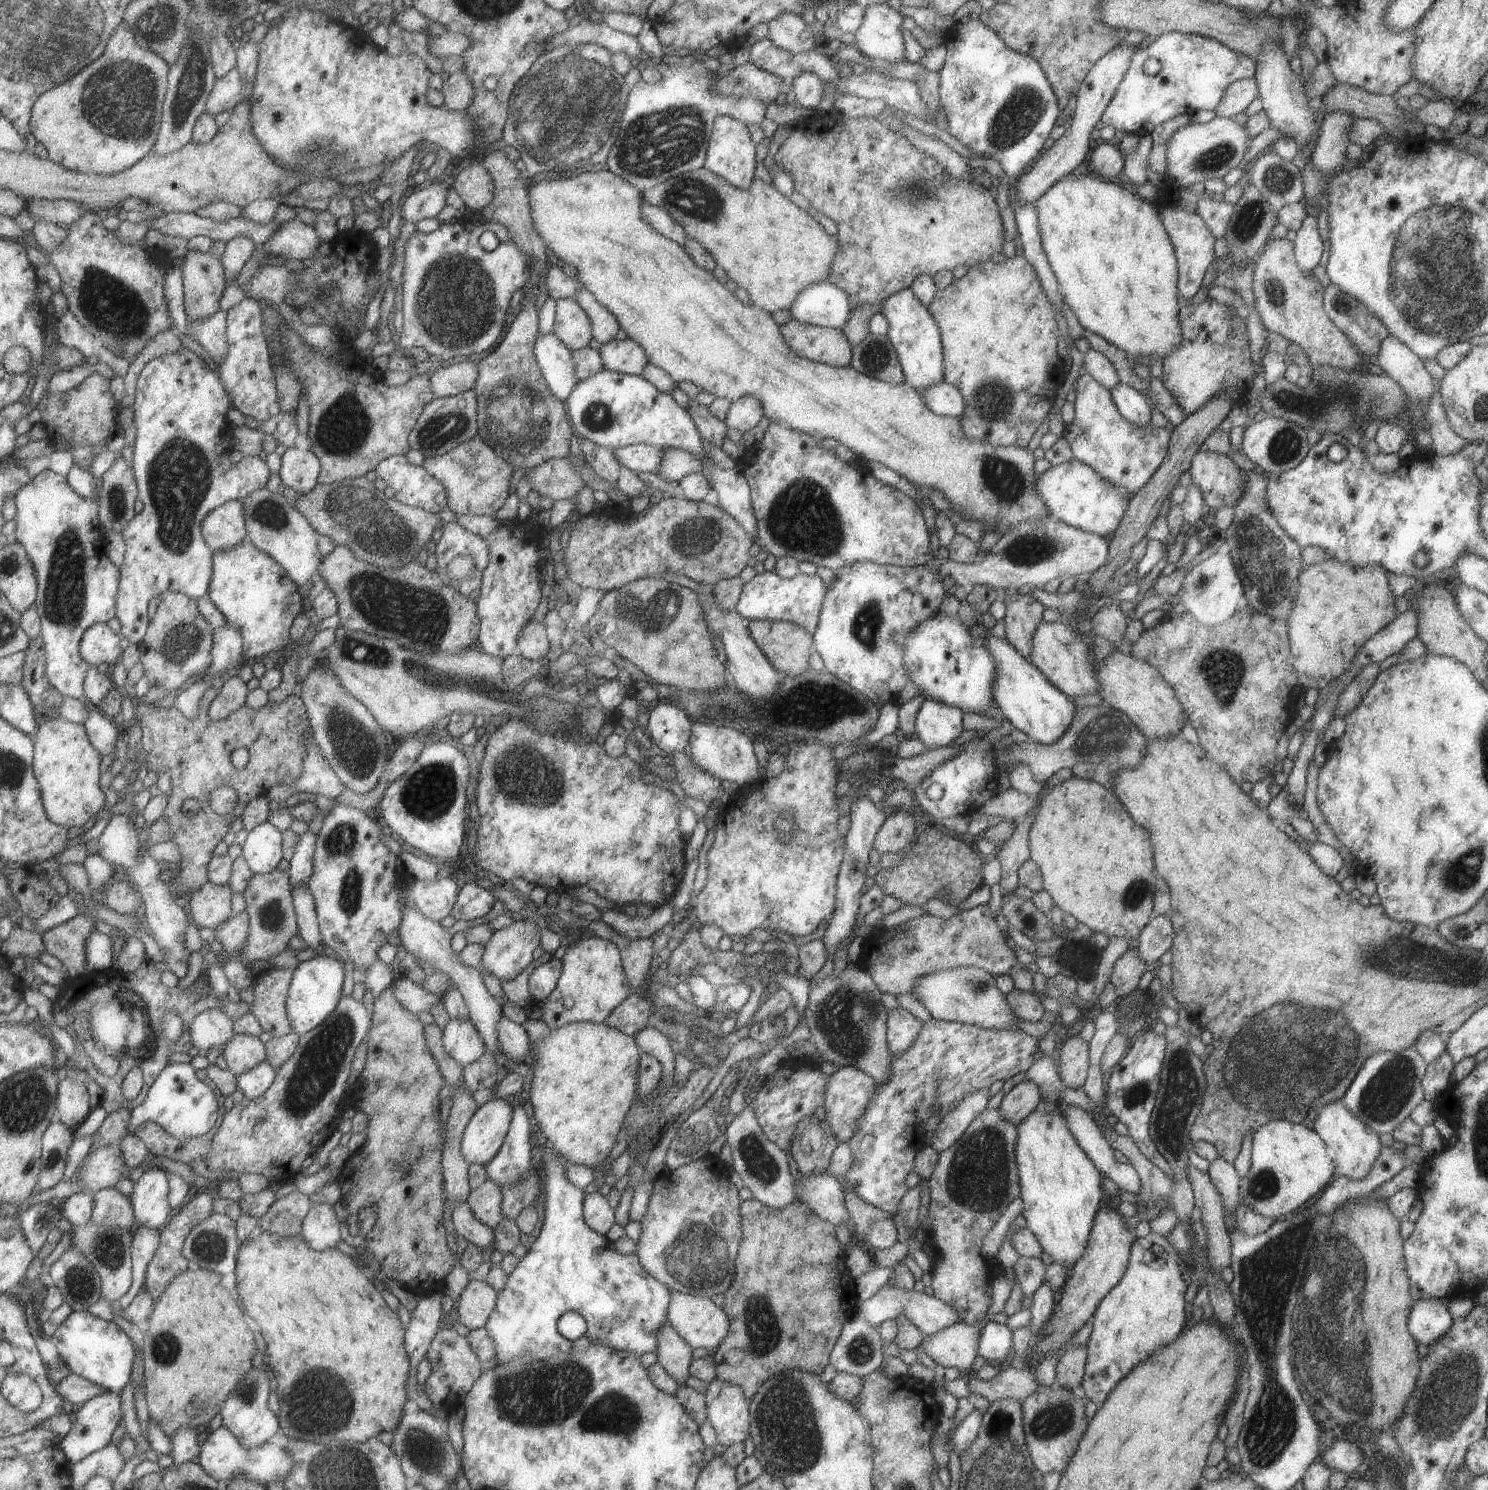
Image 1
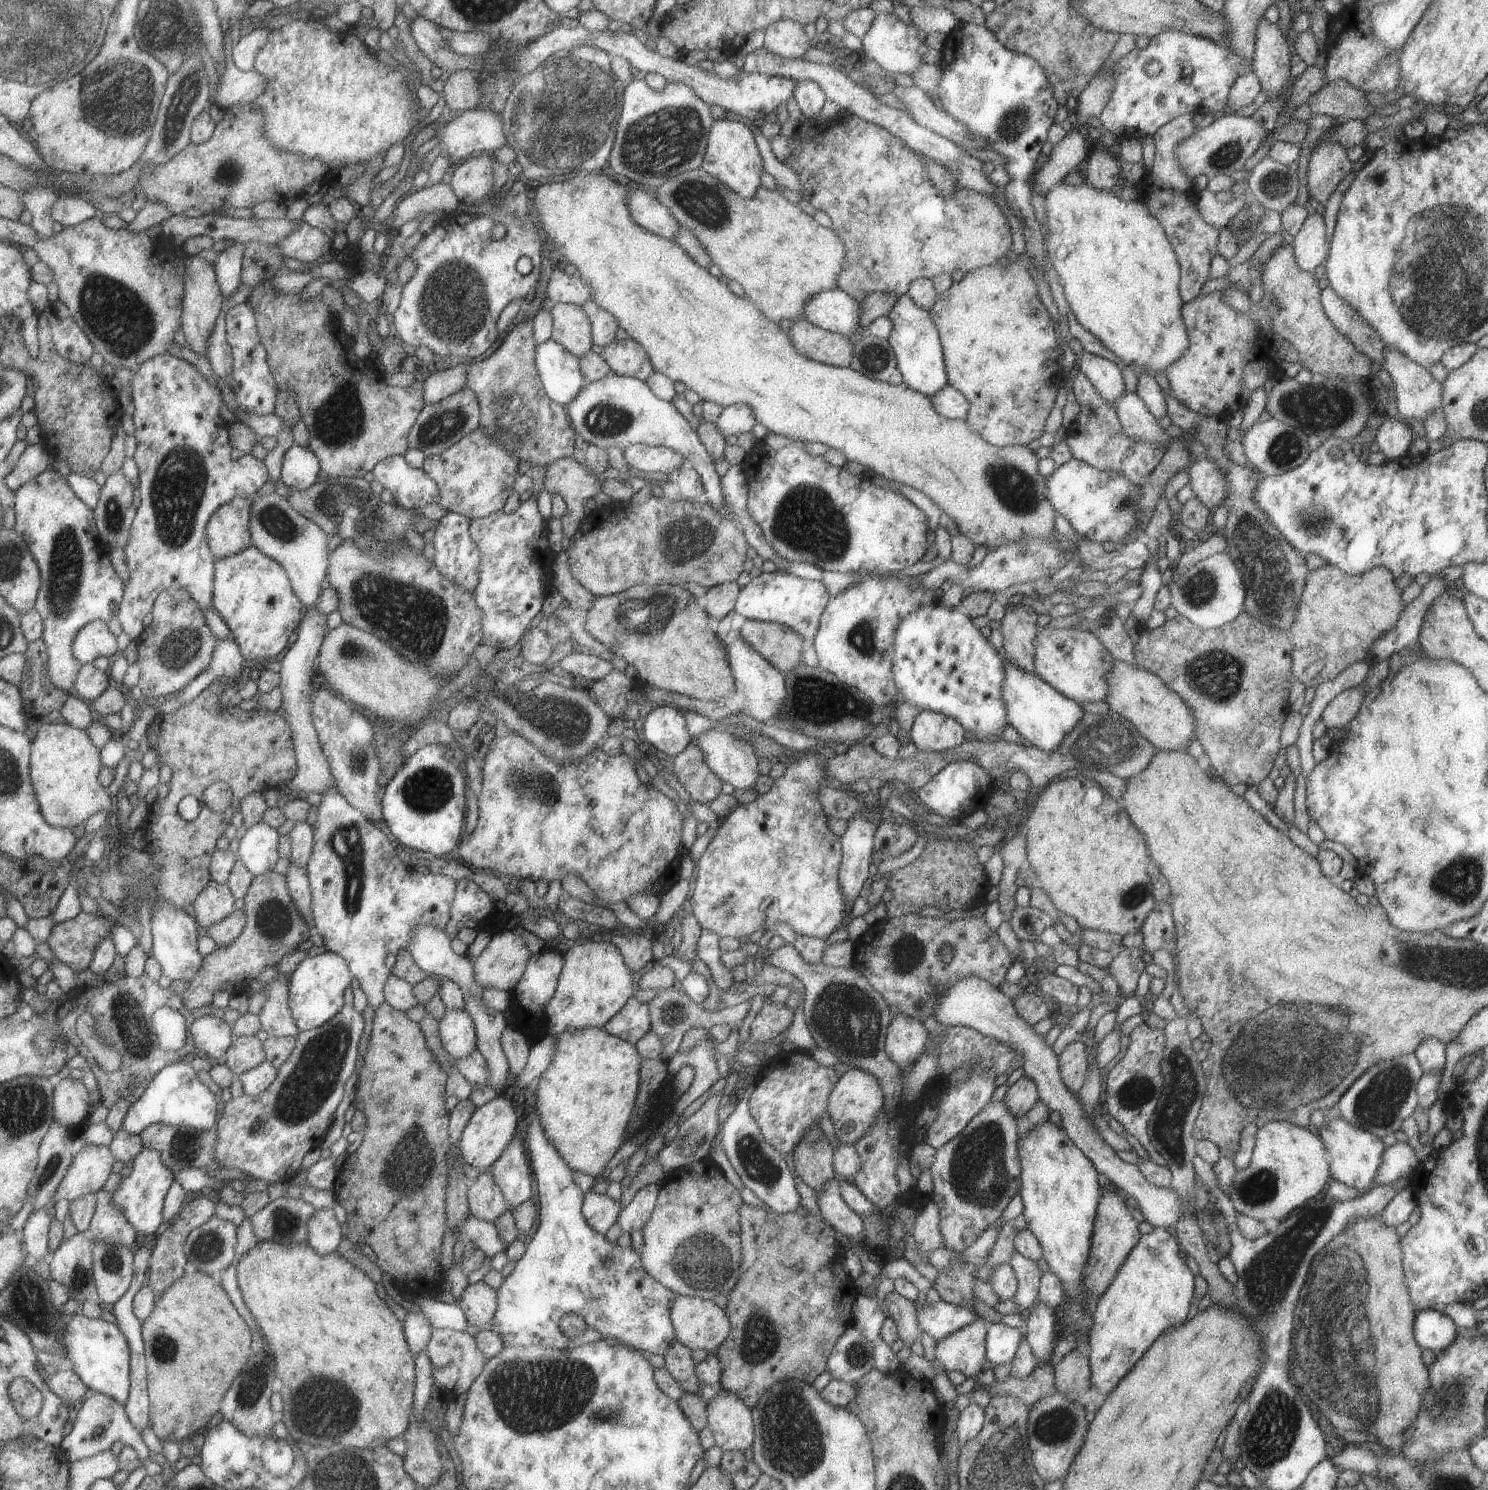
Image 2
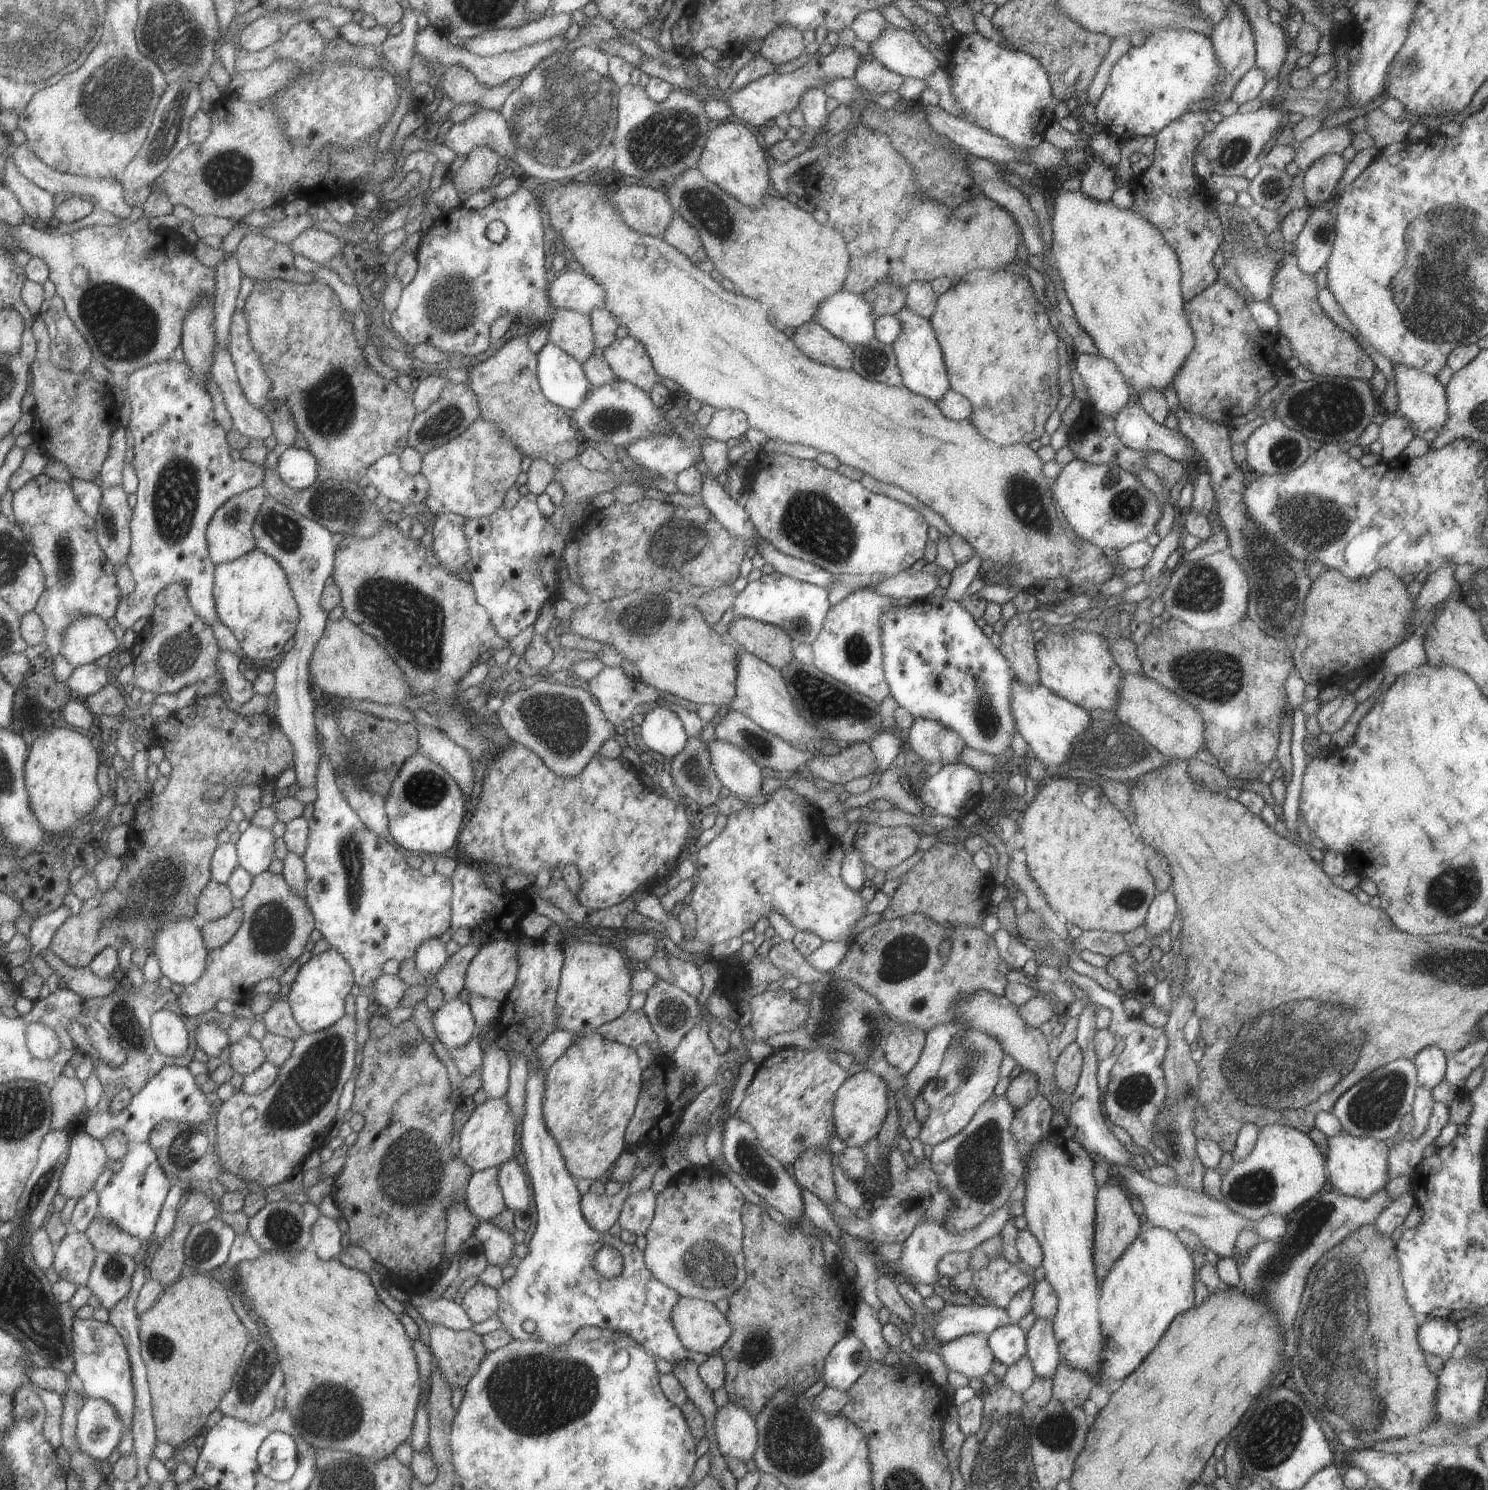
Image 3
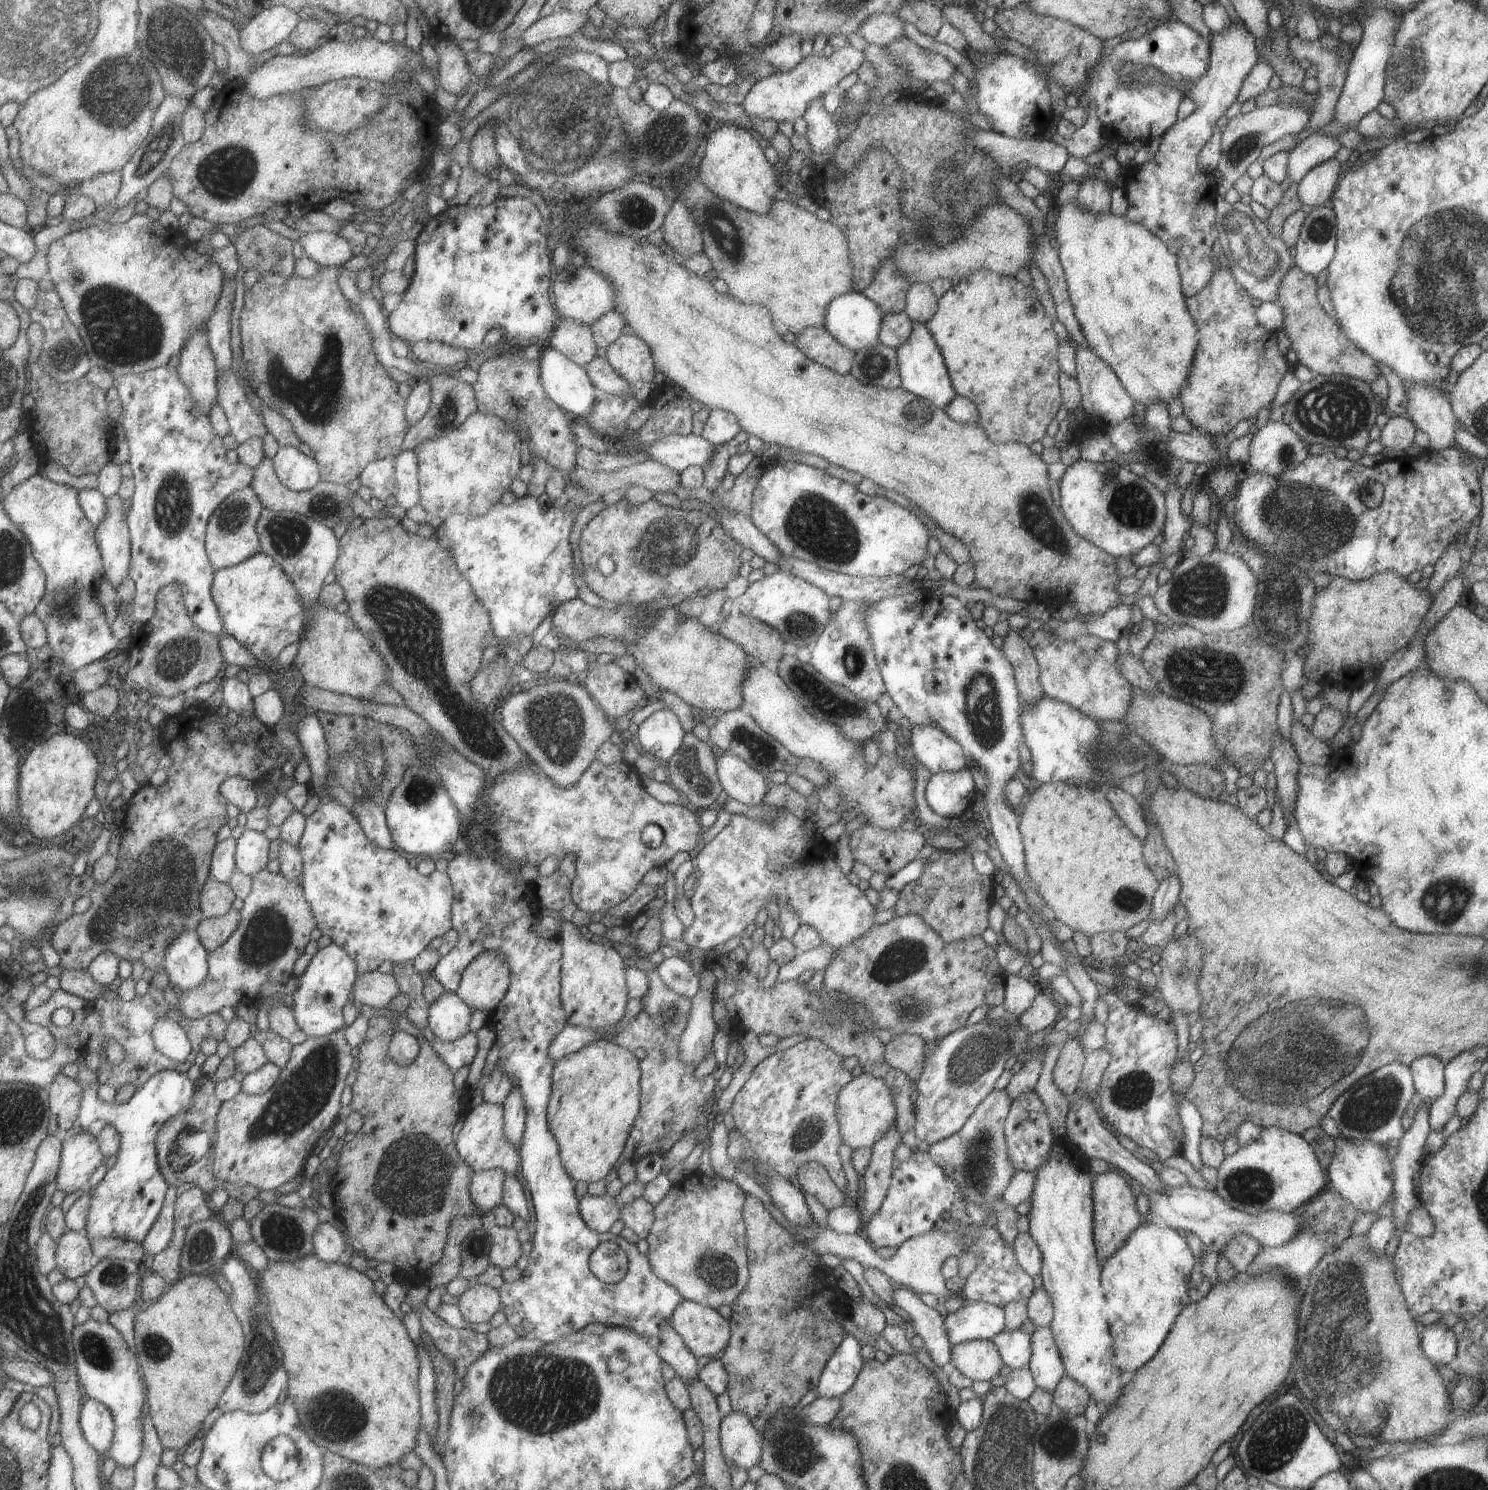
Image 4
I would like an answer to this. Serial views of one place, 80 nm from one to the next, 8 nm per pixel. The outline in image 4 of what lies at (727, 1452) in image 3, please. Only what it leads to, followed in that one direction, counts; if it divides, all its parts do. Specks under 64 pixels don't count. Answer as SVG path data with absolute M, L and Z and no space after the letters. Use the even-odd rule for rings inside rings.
M729 1412L721 1418L718 1440L723 1462L749 1470L759 1464L761 1435L753 1428L745 1414Z

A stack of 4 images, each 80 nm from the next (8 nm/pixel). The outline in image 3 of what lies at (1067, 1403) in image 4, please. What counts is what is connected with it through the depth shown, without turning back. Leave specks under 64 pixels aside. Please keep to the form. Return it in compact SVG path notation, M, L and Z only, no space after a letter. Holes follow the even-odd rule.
M1063 1359L1059 1362L1052 1380L1052 1397L1059 1403L1071 1403L1073 1406L1082 1406L1082 1403L1093 1396L1095 1384L1085 1372L1075 1368L1067 1368Z

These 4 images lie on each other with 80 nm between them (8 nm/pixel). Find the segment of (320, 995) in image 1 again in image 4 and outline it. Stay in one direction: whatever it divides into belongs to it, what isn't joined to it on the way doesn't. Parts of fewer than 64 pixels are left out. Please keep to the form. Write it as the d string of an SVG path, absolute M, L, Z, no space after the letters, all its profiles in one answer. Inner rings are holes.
M334 943L317 949L313 954L307 968L299 976L299 986L291 996L293 1005L290 1008L297 1025L307 1038L331 1036L331 1032L346 1026L343 1022L342 1008L349 1000L356 974L355 962L349 958L345 949Z

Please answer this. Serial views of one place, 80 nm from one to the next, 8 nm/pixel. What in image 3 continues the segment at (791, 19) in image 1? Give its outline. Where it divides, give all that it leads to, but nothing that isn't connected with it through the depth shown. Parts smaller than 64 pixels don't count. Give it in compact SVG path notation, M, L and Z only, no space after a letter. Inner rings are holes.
M779 25L763 38L763 45L757 54L779 65L796 59L805 51L802 33L795 28Z

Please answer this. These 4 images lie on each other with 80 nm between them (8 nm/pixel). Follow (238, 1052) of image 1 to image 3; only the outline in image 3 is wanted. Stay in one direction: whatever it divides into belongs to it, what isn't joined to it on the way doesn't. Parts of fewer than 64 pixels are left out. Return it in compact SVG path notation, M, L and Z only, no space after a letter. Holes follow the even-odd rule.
M247 1036L241 1042L230 1046L229 1061L233 1064L235 1073L245 1077L262 1068L268 1062L268 1058L262 1042L253 1036Z

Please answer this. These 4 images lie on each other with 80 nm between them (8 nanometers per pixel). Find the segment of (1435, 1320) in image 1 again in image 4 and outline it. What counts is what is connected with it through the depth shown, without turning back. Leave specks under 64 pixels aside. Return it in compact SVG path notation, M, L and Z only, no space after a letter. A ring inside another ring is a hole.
M1439 1322L1424 1326L1420 1335L1421 1349L1435 1366L1452 1365L1456 1358L1455 1335Z

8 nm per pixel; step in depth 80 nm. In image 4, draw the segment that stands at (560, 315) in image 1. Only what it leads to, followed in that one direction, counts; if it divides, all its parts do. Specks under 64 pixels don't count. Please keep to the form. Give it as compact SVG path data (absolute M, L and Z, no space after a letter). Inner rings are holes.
M557 317L557 324L545 345L583 368L595 358L598 348L593 341L590 326L561 317Z

